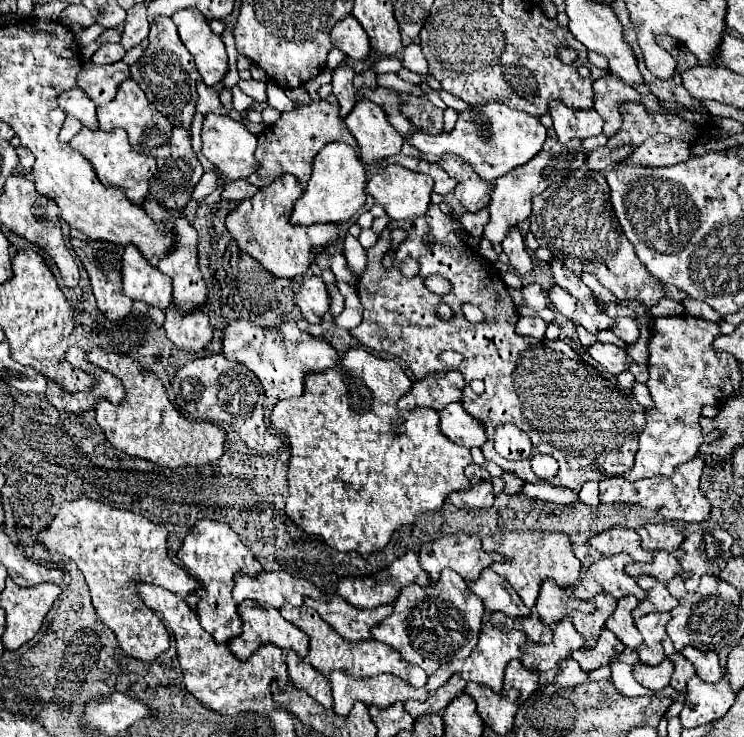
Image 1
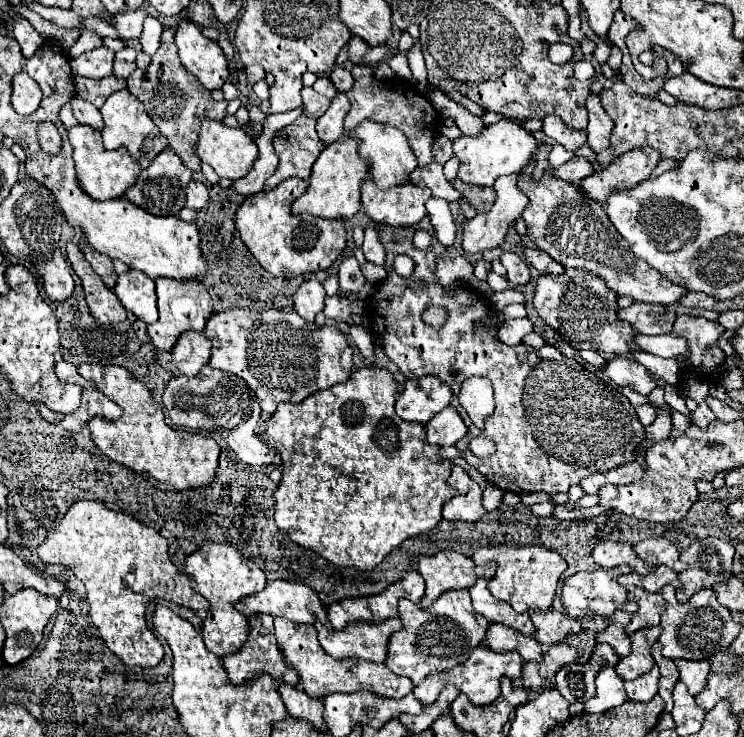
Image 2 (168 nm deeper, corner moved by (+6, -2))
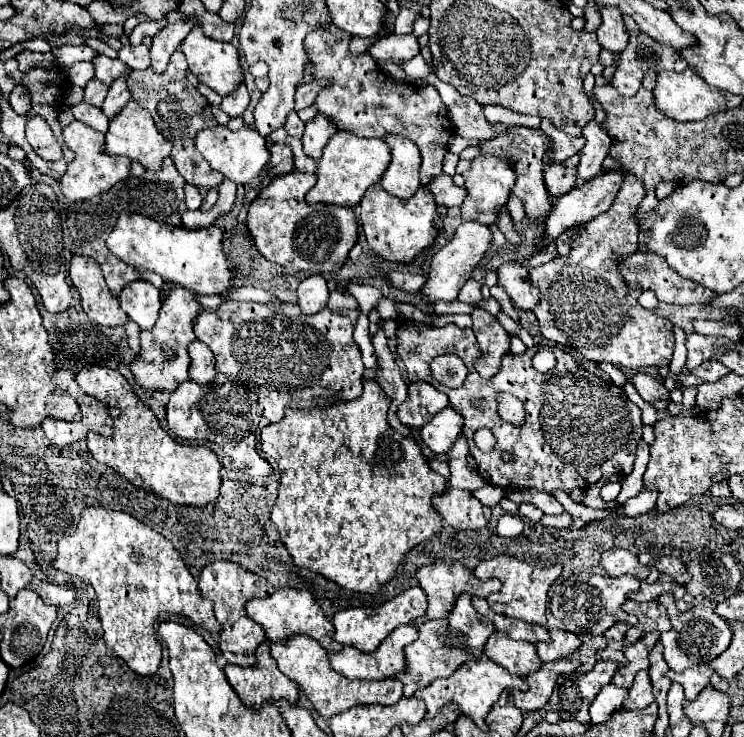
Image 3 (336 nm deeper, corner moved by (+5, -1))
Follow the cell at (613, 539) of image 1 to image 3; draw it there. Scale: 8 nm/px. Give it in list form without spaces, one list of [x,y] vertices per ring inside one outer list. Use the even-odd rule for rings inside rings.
[[[608,549],[602,555],[602,567],[606,569],[606,573],[610,577],[620,577],[620,575],[632,575],[638,577],[640,581],[656,581],[660,577],[660,573],[652,567],[640,565],[638,557],[634,553],[630,553],[628,549]]]

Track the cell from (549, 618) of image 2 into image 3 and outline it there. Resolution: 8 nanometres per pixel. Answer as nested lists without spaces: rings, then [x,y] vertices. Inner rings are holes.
[[[550,629],[550,637],[552,637],[550,643],[536,643],[538,655],[544,663],[558,661],[558,659],[564,659],[564,657],[572,655],[582,643],[578,635],[562,631],[562,629]]]

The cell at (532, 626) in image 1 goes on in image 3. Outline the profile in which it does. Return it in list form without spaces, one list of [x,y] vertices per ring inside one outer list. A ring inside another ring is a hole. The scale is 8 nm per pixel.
[[[494,631],[486,641],[484,655],[504,667],[508,673],[520,677],[538,671],[542,665],[540,657],[536,657],[536,647],[532,643],[512,641],[506,633],[500,631]]]

